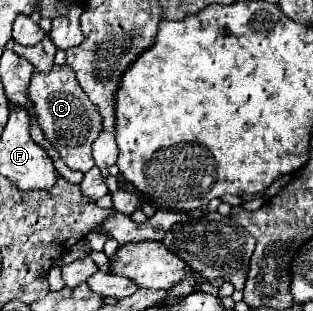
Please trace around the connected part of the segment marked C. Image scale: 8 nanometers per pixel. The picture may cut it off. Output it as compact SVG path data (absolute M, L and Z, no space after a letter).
M53 64L51 72L35 72L27 92L31 100L31 112L37 118L37 124L51 146L59 152L61 160L79 172L89 172L93 168L91 144L103 132L103 116L91 104L89 96L79 88L75 72L67 68L67 64Z

